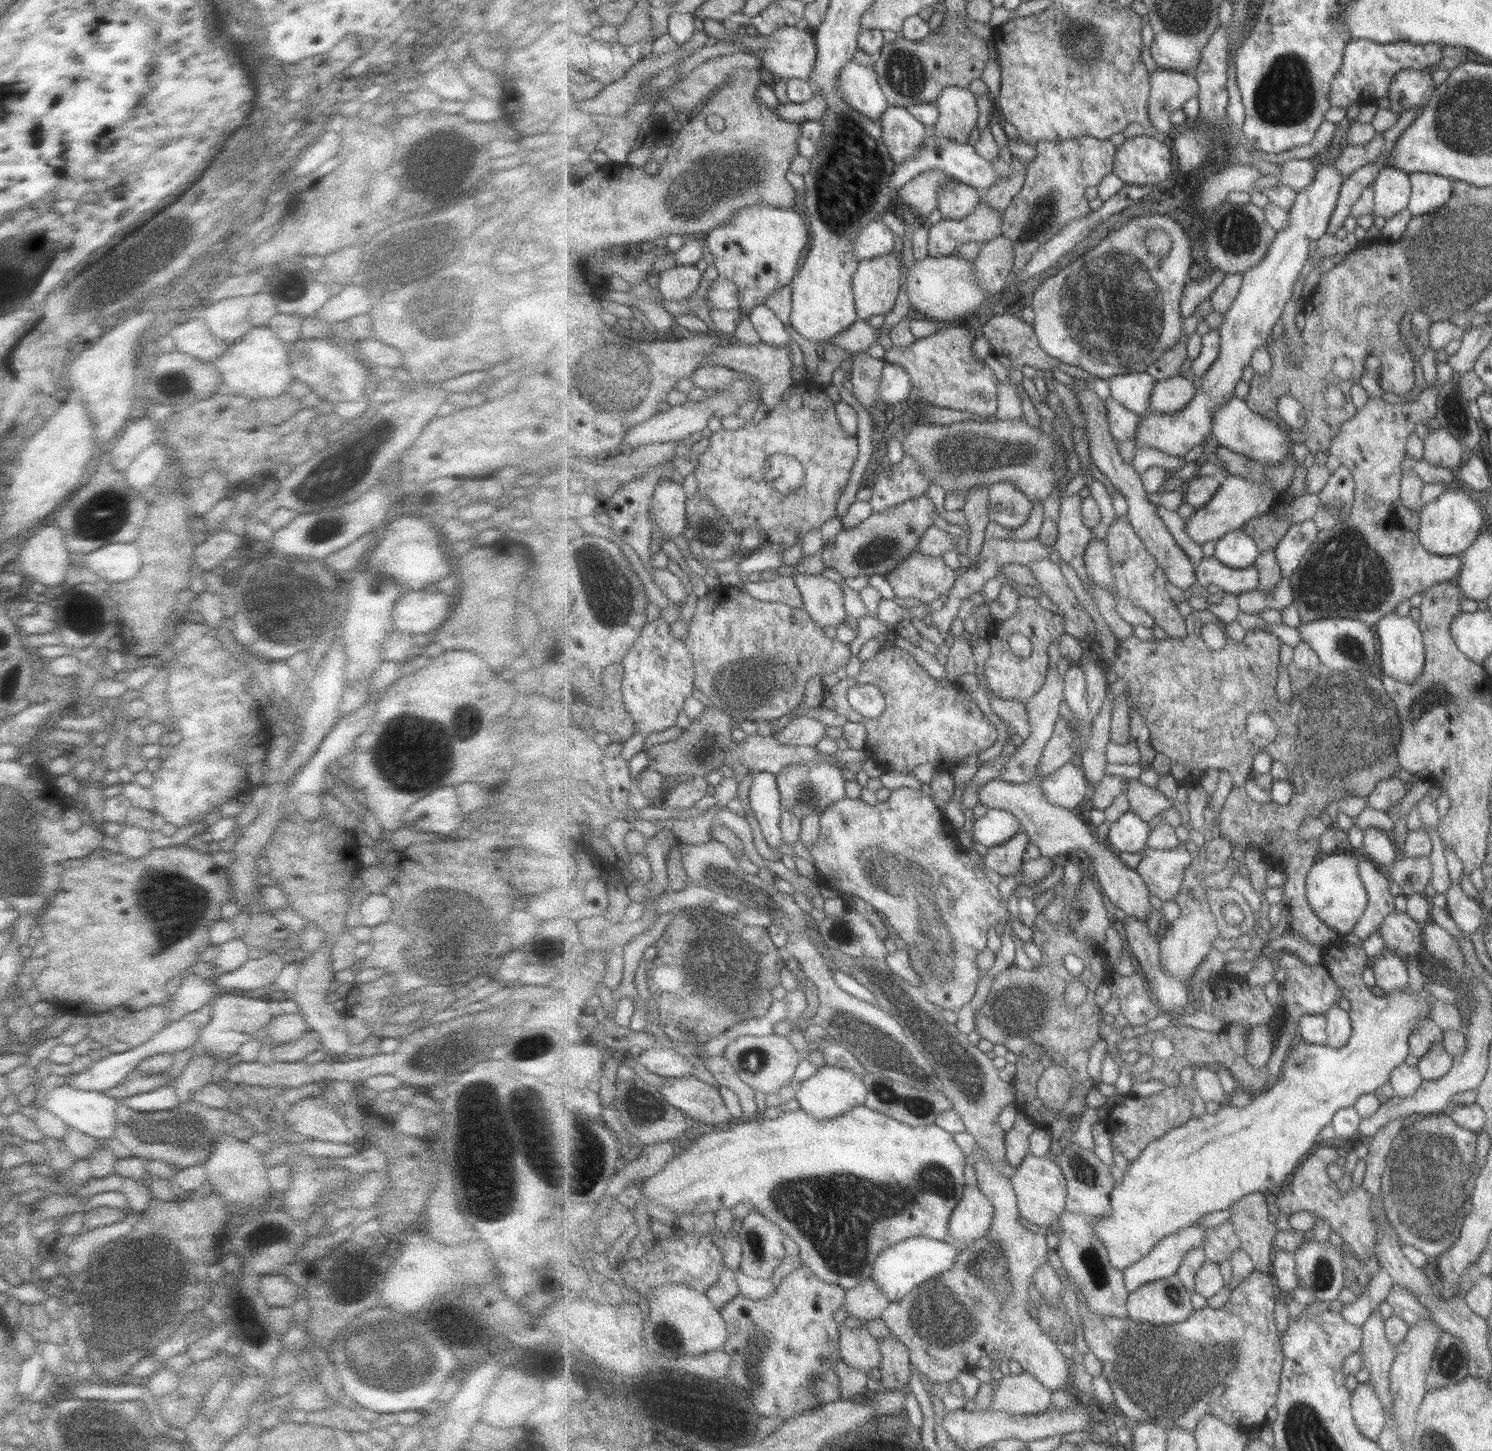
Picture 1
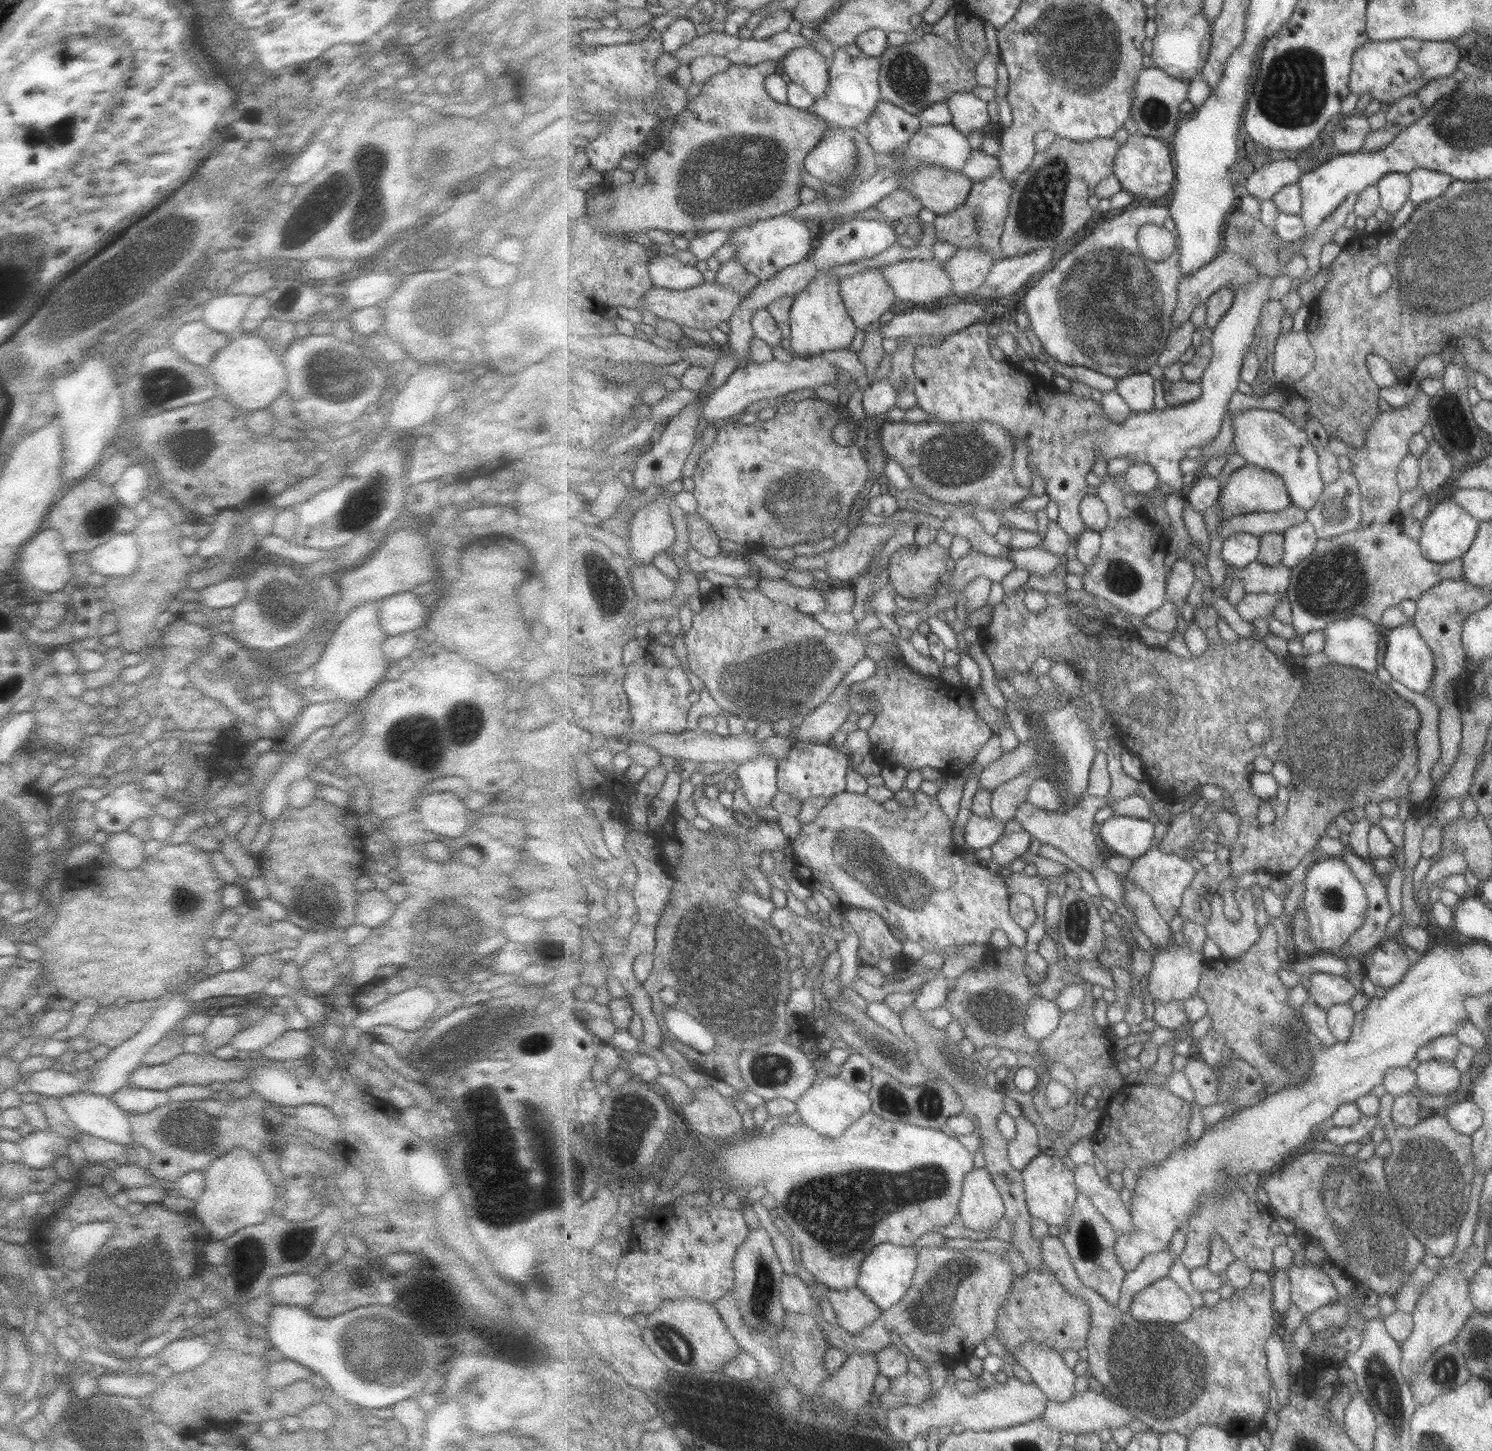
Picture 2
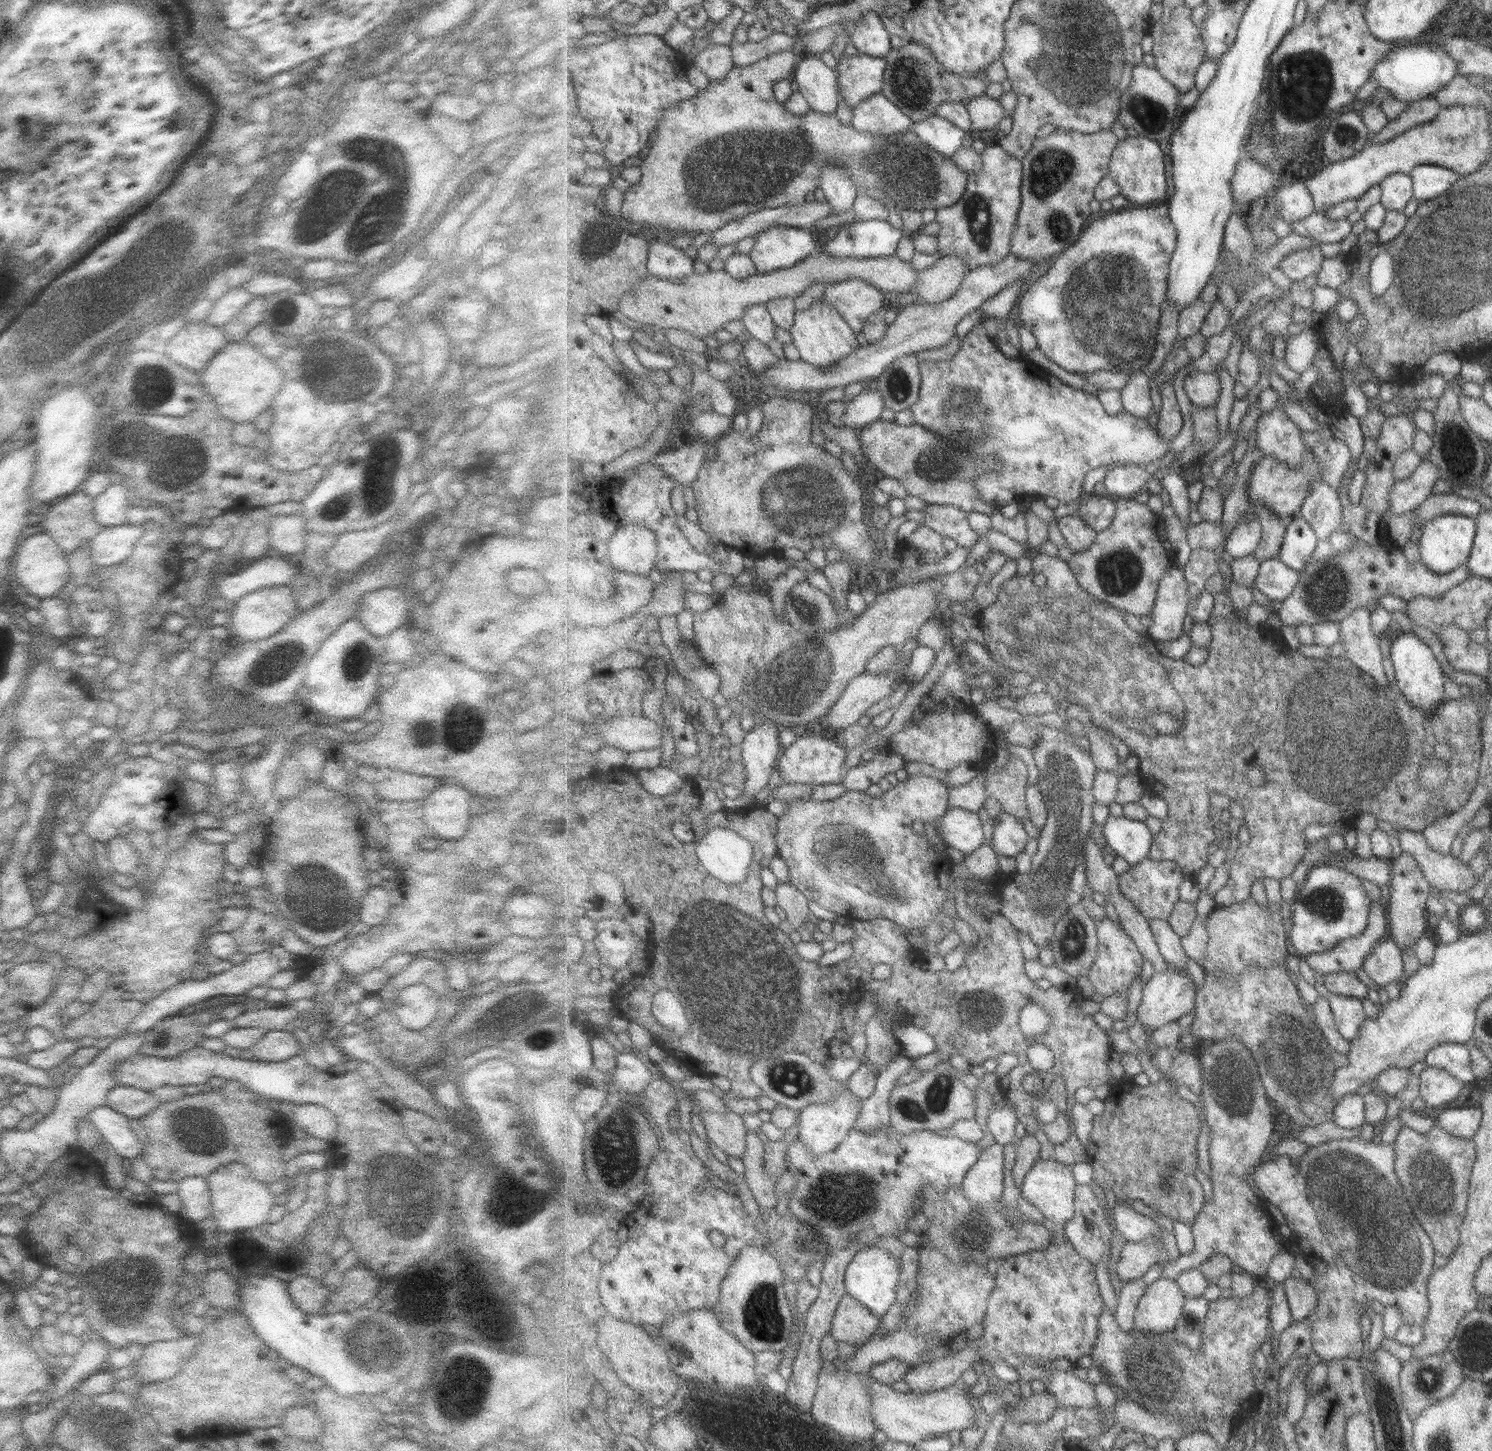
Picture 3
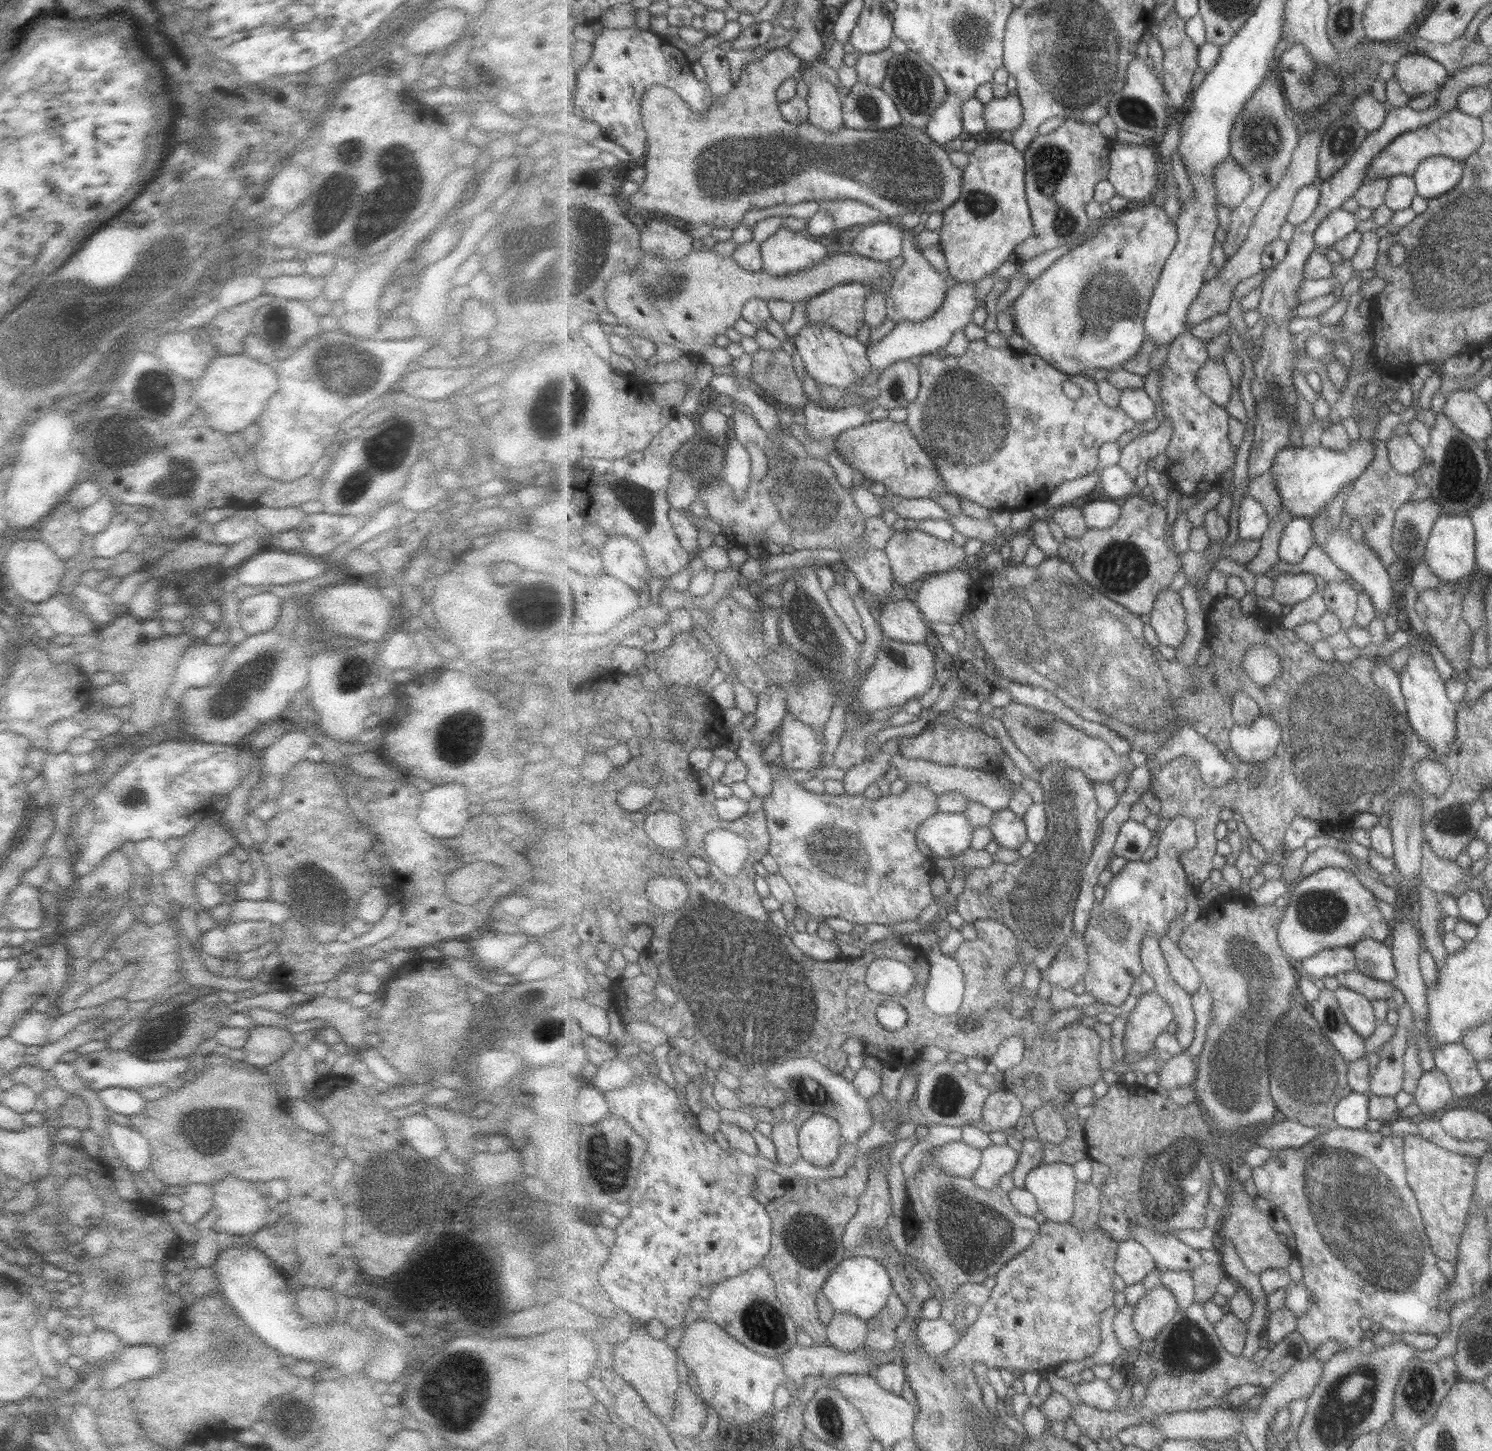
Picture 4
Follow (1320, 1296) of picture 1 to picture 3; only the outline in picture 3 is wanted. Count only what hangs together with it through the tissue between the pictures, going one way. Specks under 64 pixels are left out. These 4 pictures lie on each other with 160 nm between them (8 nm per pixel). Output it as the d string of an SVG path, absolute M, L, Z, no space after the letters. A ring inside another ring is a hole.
M1288 1278L1284 1282L1284 1289L1295 1321L1307 1319L1310 1312L1318 1307L1318 1289L1310 1283L1310 1280Z

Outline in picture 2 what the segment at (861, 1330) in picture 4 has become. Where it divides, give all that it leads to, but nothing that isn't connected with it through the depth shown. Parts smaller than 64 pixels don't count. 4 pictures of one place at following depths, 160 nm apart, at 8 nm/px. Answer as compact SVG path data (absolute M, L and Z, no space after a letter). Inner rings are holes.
M857 1286L843 1290L827 1287L826 1290L836 1323L851 1334L857 1335L881 1314L880 1308Z

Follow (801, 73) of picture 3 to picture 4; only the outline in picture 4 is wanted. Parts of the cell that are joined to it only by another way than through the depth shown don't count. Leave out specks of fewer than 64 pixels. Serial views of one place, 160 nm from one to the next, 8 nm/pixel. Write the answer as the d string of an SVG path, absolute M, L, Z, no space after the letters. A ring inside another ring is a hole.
M804 71L804 79L809 83L810 93L807 98L810 114L808 122L829 135L841 131L844 126L842 97L838 85L830 80Z

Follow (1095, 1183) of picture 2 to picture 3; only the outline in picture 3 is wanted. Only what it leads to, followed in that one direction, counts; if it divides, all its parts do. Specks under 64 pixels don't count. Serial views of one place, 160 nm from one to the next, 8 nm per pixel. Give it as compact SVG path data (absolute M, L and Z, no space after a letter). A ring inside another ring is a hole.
M1115 1204L1113 1220L1117 1230L1124 1236L1126 1241L1141 1242L1149 1240L1152 1236L1157 1240L1161 1240L1161 1236L1163 1236L1161 1228L1155 1220L1139 1214L1137 1210L1133 1210L1125 1204Z

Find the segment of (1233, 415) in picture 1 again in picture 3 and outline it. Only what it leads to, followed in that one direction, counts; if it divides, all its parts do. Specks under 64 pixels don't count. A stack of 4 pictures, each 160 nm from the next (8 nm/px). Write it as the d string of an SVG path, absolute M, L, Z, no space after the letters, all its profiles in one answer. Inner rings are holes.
M1281 408L1261 415L1257 425L1256 446L1265 457L1275 457L1298 467L1311 448L1303 442L1302 429ZM1318 480L1318 482L1312 486L1312 492L1310 492L1310 495L1304 501L1302 510L1298 512L1298 516L1304 518L1311 525L1311 528L1313 528L1315 534L1318 536L1318 540L1328 541L1329 536L1331 536L1333 532L1346 533L1350 545L1345 549L1349 549L1351 546L1356 546L1360 540L1352 533L1350 526L1344 523L1344 507L1343 504L1341 504L1341 500L1339 500L1339 493L1340 492L1330 484Z

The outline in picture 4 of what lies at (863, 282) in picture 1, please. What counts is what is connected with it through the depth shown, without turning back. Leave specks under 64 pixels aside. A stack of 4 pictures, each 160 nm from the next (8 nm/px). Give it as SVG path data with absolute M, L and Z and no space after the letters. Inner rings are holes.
M851 281L827 289L823 294L805 302L806 322L808 324L826 324L847 336L856 337L859 329L865 325L865 304L869 291L869 286L859 281Z

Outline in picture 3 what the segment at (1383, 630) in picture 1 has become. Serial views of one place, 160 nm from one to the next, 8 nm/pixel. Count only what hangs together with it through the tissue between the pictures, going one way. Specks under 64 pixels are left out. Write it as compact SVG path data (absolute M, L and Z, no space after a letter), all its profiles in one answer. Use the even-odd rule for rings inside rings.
M1403 633L1392 642L1390 658L1392 659L1396 682L1394 688L1411 703L1426 714L1432 714L1445 700L1445 677L1441 664L1437 662L1433 650L1421 642L1413 633Z

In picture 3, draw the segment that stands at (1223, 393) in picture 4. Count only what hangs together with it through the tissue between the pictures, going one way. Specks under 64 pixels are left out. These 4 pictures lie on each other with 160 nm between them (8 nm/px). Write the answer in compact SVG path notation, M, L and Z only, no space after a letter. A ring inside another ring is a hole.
M1193 371L1185 378L1183 388L1190 402L1199 407L1215 408L1221 396L1221 380L1217 373Z

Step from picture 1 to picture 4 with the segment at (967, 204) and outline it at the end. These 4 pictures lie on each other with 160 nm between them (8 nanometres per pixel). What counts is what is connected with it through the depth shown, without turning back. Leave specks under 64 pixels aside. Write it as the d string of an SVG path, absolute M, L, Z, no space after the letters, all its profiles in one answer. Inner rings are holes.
M787 47L774 48L761 58L761 60L753 60L749 62L740 74L738 83L733 87L730 94L726 96L720 103L719 107L711 106L707 116L695 115L691 111L691 106L687 105L687 101L673 89L655 85L649 87L645 95L643 95L643 123L648 135L647 154L644 168L646 169L646 178L640 184L638 191L628 197L627 209L634 211L661 212L670 214L683 220L695 229L703 223L711 224L713 228L733 229L739 222L743 214L747 214L751 208L769 208L769 206L777 206L777 204L799 204L805 201L841 201L841 200L857 200L876 208L883 214L884 219L898 219L909 213L923 214L923 212L943 212L950 206L957 203L962 196L962 185L964 180L963 169L953 165L950 160L948 150L945 152L944 146L937 144L932 140L923 129L910 128L906 124L899 125L893 129L883 129L879 131L857 131L844 127L841 131L829 135L821 131L821 129L807 122L803 125L793 125L783 117L781 101L778 99L778 90L782 84L791 77L797 77L798 72L803 71L806 62L801 60L793 51Z

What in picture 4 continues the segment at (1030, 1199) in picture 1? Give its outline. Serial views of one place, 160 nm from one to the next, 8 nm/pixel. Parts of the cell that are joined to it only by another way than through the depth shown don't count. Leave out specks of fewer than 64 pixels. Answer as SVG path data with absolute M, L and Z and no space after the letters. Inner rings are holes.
M1042 1164L1027 1175L1026 1188L1038 1200L1040 1213L1055 1223L1067 1223L1074 1216L1078 1178L1073 1165Z

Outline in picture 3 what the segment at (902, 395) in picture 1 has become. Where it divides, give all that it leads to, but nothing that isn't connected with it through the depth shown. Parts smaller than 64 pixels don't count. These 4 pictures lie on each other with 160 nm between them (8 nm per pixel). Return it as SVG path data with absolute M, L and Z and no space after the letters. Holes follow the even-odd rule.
M865 387L864 391L859 393L854 399L845 404L846 411L842 418L843 428L854 428L857 430L866 427L872 422L879 421L883 410L885 410L885 401L883 395L876 387Z

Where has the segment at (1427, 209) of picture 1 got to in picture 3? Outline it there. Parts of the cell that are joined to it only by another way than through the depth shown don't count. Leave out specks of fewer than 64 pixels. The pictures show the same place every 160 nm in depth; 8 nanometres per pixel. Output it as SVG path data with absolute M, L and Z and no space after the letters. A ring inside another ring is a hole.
M1431 165L1415 167L1410 176L1413 178L1414 198L1421 202L1445 195L1461 178L1451 169Z

